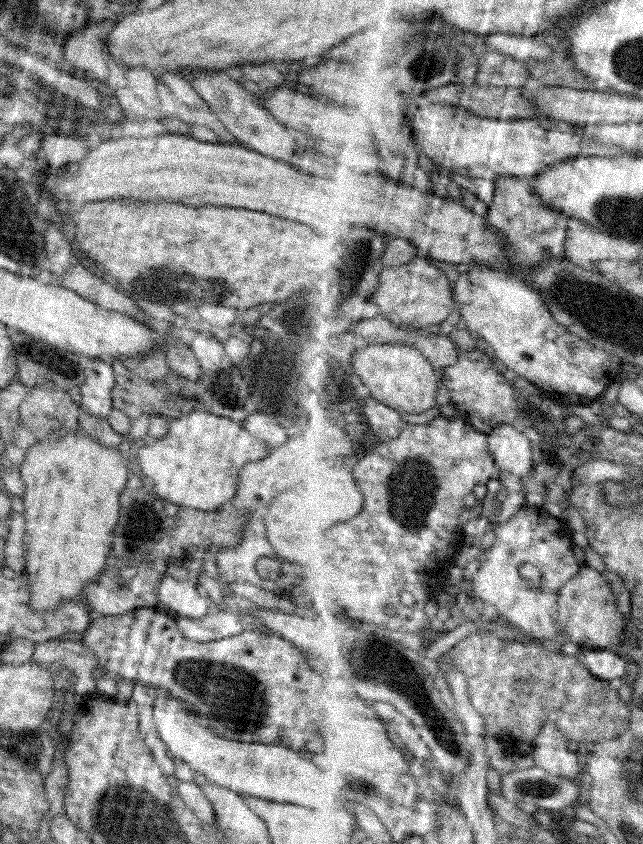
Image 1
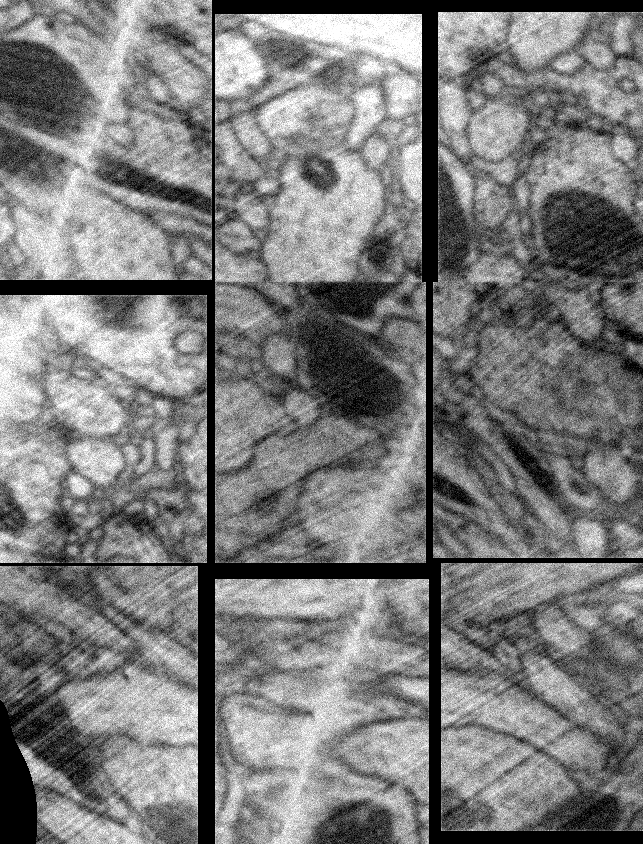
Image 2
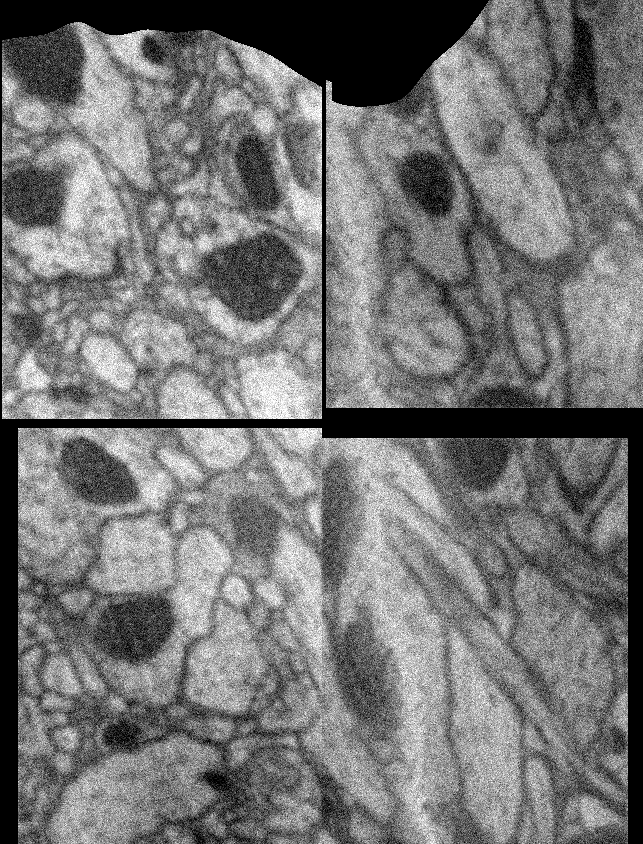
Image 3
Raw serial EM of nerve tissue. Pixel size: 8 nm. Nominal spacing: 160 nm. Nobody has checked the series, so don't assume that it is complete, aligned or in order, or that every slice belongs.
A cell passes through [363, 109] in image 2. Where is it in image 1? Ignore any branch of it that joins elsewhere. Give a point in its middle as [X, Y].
[96, 394]

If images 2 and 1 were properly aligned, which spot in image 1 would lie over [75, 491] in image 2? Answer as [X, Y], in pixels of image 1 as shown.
[482, 501]

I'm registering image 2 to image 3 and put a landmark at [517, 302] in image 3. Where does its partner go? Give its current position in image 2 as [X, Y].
[268, 659]

